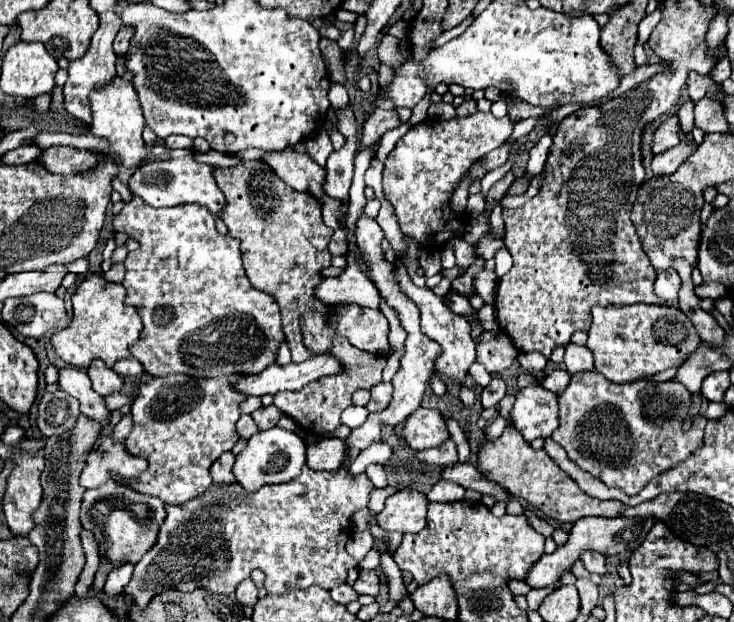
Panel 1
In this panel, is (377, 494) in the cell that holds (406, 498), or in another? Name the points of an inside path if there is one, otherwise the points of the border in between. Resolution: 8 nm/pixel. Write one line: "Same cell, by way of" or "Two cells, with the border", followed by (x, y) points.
Two cells, with the border (377, 524), (376, 517), (386, 506), (386, 499), (401, 489)

